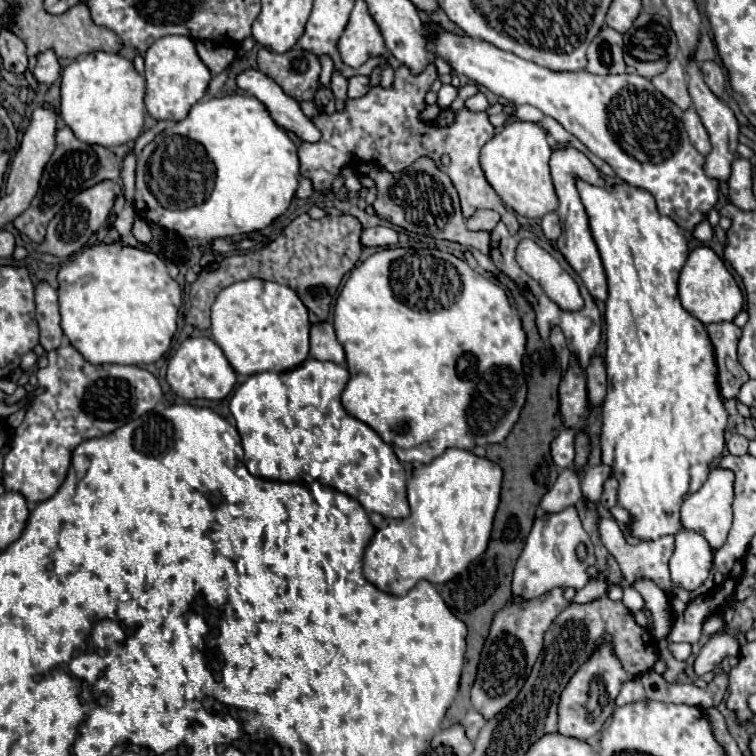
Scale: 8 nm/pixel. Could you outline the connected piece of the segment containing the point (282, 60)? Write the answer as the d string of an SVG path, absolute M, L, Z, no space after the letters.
M260 47L258 69L272 77L282 91L296 101L310 101L320 87L320 61L312 51L290 49L280 55Z

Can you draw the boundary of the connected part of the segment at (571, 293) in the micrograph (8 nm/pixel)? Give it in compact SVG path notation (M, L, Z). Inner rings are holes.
M522 253L516 255L518 265L536 279L544 293L562 305L562 309L582 309L582 297L576 281L560 267L550 253Z

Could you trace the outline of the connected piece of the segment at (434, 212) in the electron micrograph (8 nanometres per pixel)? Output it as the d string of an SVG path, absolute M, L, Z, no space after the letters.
M420 157L418 161L410 165L408 171L402 171L402 173L376 169L376 171L370 171L368 177L374 179L378 187L378 197L372 205L378 217L412 233L428 235L432 239L456 241L466 247L476 247L484 255L490 253L490 233L486 231L474 233L466 229L466 221L462 217L460 203L458 203L458 193L450 177L446 177L446 173L442 173L430 157Z

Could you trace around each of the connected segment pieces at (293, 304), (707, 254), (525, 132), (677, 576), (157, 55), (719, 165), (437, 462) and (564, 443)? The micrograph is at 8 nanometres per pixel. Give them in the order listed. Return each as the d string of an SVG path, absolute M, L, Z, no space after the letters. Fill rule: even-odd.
M264 279L238 281L222 289L212 305L212 337L238 375L288 371L308 359L308 309L298 295Z
M696 247L694 251L690 251L688 261L680 273L678 295L680 295L682 307L690 315L700 319L704 325L734 321L734 317L740 313L742 303L744 303L742 291L736 285L732 273L724 267L722 259L708 247Z
M512 121L482 147L480 163L488 183L506 207L512 207L522 217L538 219L558 209L558 197L550 179L550 153L552 147L544 129L540 129L536 123Z
M682 529L676 535L676 549L670 559L672 581L684 589L698 589L710 575L712 547L696 531Z
M178 35L160 37L148 47L144 61L146 61L144 103L146 103L146 111L158 121L160 119L180 121L182 117L186 117L190 107L204 97L208 83L212 79L208 67L198 57L196 45L190 37L178 37Z
M688 61L686 63L686 71L688 71L688 91L690 91L690 97L694 101L694 107L710 135L710 143L712 143L712 149L710 153L704 157L704 173L712 179L718 179L718 181L728 181L730 177L730 171L732 171L732 161L736 159L736 147L738 147L738 135L740 135L740 125L732 113L732 109L722 103L718 97L714 97L714 93L708 89L708 85L702 81L702 73L700 69L696 67L694 61Z
M446 449L434 461L426 465L416 465L407 480L410 517L392 519L386 527L376 531L364 553L364 577L380 591L392 595L406 595L422 579L434 585L452 581L486 551L501 485L502 469L496 463L464 449Z
M562 429L558 439L552 441L550 455L560 469L566 469L574 461L574 429Z

